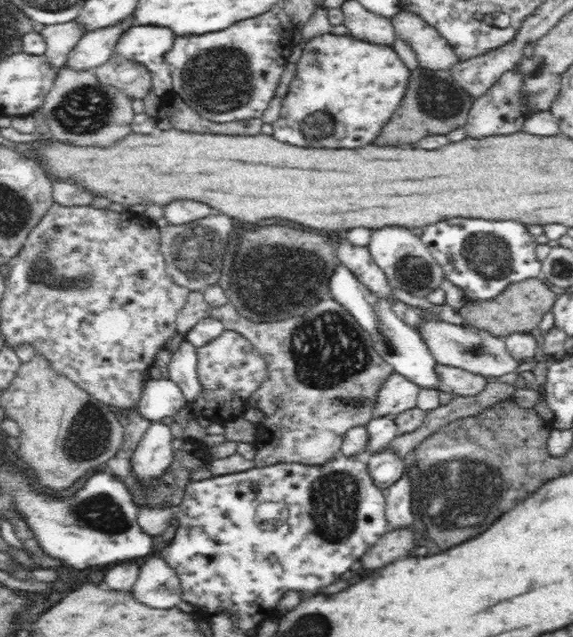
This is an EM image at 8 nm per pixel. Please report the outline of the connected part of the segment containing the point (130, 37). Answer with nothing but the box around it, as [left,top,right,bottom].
[115,25,175,98]

